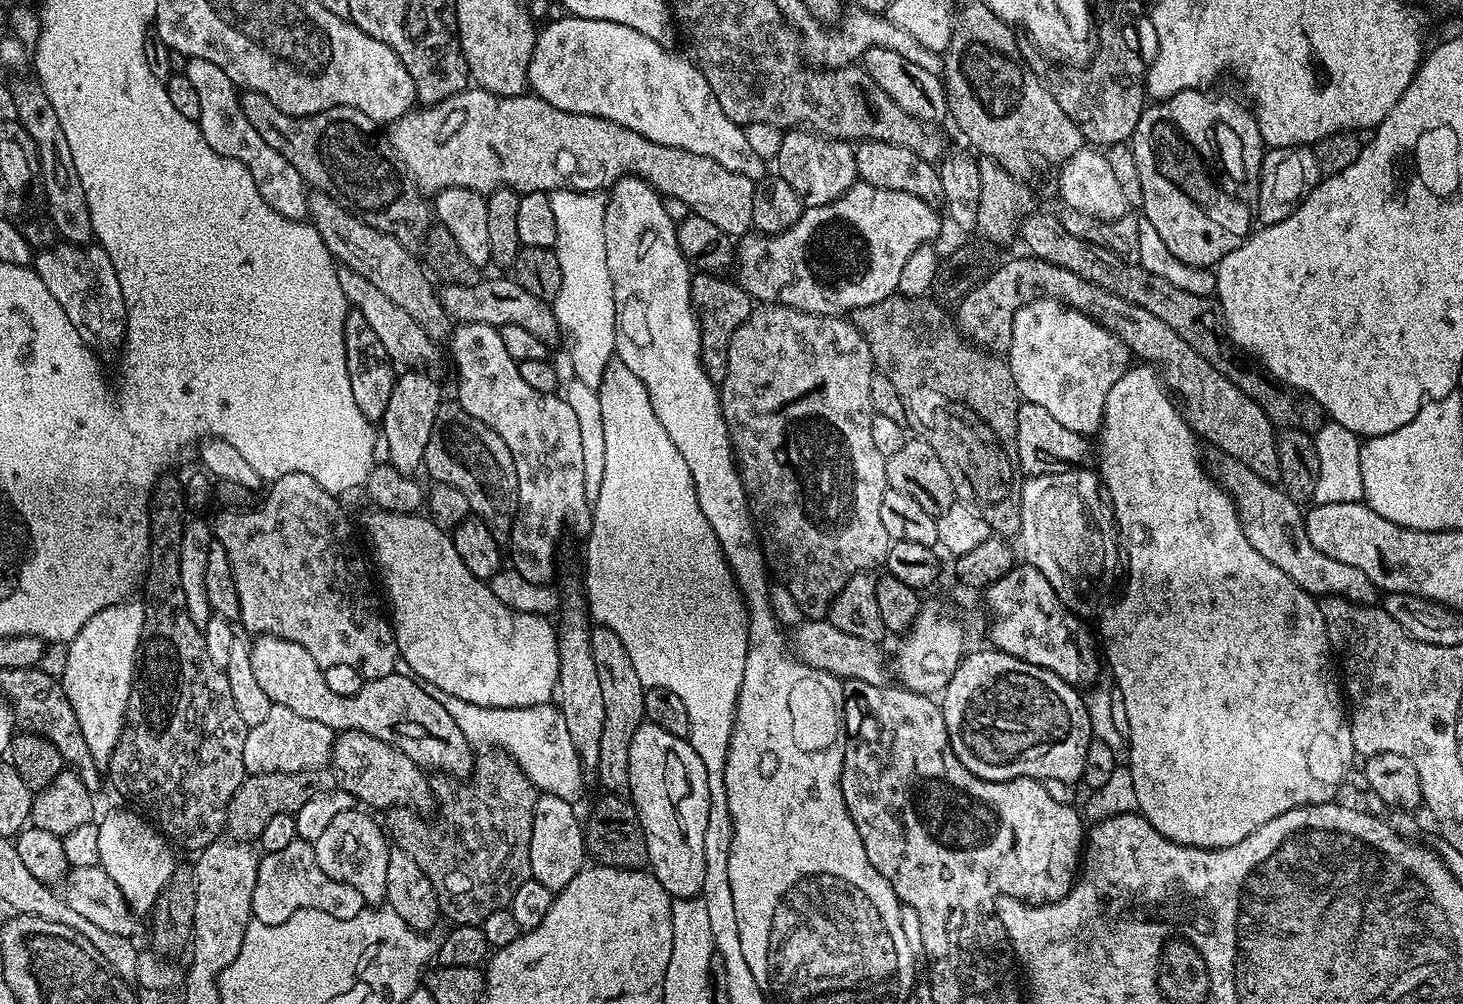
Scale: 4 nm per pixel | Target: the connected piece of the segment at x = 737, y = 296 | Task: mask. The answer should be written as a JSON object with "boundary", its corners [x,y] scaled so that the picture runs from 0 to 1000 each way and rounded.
{"boundary":[[[476,270],[473,277],[472,293],[473,294],[473,308],[477,312],[478,320],[478,356],[481,362],[481,368],[487,380],[491,380],[496,376],[496,365],[498,364],[498,350],[499,349],[499,337],[507,321],[514,312],[515,300],[502,278],[495,279],[494,274],[486,271]]]}

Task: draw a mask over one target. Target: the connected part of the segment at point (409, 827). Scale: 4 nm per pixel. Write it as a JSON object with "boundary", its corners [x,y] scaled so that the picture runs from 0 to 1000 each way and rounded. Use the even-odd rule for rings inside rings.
{"boundary":[[[336,747],[325,758],[323,772],[303,801],[303,818],[301,821],[292,821],[282,807],[271,807],[264,820],[264,829],[270,844],[278,847],[288,871],[294,875],[301,909],[309,915],[310,921],[327,920],[338,907],[343,907],[349,901],[354,882],[362,875],[362,831],[365,819],[365,803],[368,786],[348,752]]]}

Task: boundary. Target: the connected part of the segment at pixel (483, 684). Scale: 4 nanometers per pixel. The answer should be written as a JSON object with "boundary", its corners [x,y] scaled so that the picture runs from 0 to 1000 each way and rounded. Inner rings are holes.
{"boundary":[[[254,508],[252,514],[252,534],[268,597],[267,617],[273,657],[280,663],[284,676],[296,680],[305,691],[328,704],[358,705],[374,701],[378,696],[383,652],[377,617],[351,610],[341,599],[332,579],[319,568],[316,556],[313,556],[313,548],[310,548],[308,533],[289,513]]]}

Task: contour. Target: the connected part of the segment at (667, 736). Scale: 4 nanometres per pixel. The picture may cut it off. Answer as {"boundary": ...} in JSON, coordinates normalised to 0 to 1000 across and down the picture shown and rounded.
{"boundary":[[[442,719],[438,721],[436,727],[433,727],[433,735],[431,739],[431,796],[432,802],[435,804],[435,810],[440,828],[443,844],[443,861],[446,872],[450,875],[450,878],[452,878],[452,882],[457,892],[463,896],[472,896],[478,893],[481,887],[481,879],[483,878],[483,847],[481,844],[483,843],[483,815],[485,815],[485,783],[483,779],[483,767],[480,763],[480,755],[477,755],[477,751],[473,746],[473,742],[468,734],[461,733],[456,727],[452,727],[452,723],[447,723]]]}

